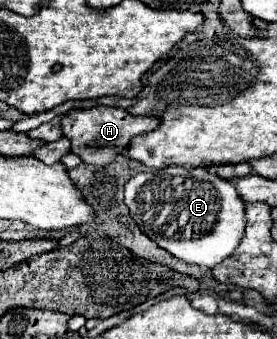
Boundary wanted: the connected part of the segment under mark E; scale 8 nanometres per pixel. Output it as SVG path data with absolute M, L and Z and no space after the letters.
M168 166L162 170L150 170L132 176L124 186L124 204L130 208L130 216L140 226L140 230L152 238L160 248L168 250L178 260L196 266L218 266L222 264L240 244L246 226L246 202L238 198L234 184L226 178L220 178L210 168L184 168Z

